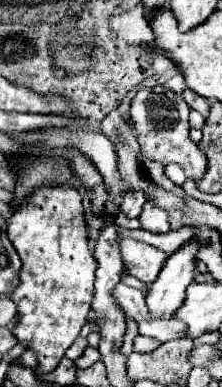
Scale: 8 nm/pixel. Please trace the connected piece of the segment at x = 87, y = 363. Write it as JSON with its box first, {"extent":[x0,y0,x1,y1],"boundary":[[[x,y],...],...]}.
{"extent":[75,347,101,369],"boundary":[[[87,347],[85,351],[83,351],[83,355],[79,357],[79,359],[75,359],[75,367],[77,369],[87,369],[87,367],[91,367],[95,361],[99,361],[101,359],[101,353],[97,351],[97,349],[93,349],[93,347]]]}

